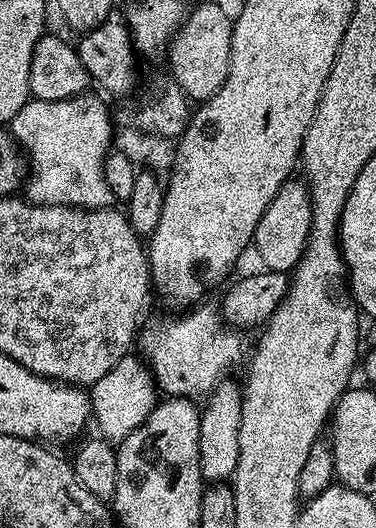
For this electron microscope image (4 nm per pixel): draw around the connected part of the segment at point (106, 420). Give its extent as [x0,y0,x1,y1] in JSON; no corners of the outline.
[90,353,158,445]

